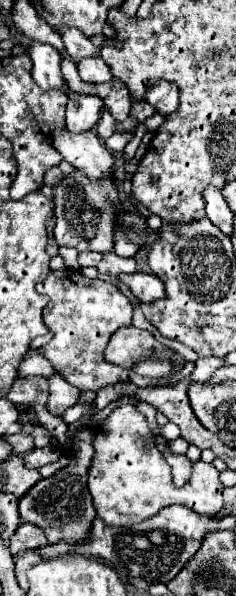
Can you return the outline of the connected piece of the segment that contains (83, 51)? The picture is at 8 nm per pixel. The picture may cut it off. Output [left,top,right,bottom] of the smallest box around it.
[57,27,99,63]

